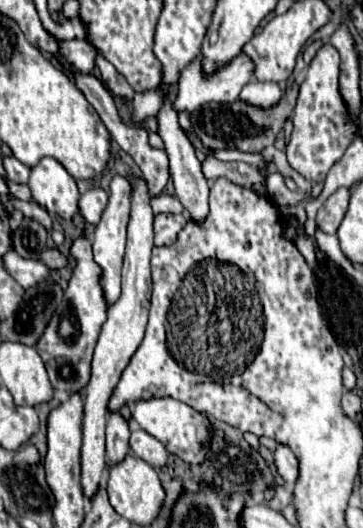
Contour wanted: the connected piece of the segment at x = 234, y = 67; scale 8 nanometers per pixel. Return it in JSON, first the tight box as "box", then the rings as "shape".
{"box":[173,53,253,111],"shape":[[[199,53],[179,75],[177,81],[177,95],[173,99],[173,107],[175,111],[195,111],[197,107],[201,107],[203,103],[209,101],[217,101],[217,103],[233,103],[235,99],[239,99],[239,91],[243,89],[243,85],[247,85],[253,79],[253,63],[247,55],[237,55],[227,67],[219,67],[219,71],[215,71],[215,75],[203,75],[203,67],[199,67],[199,63],[203,63],[203,55]]]}

